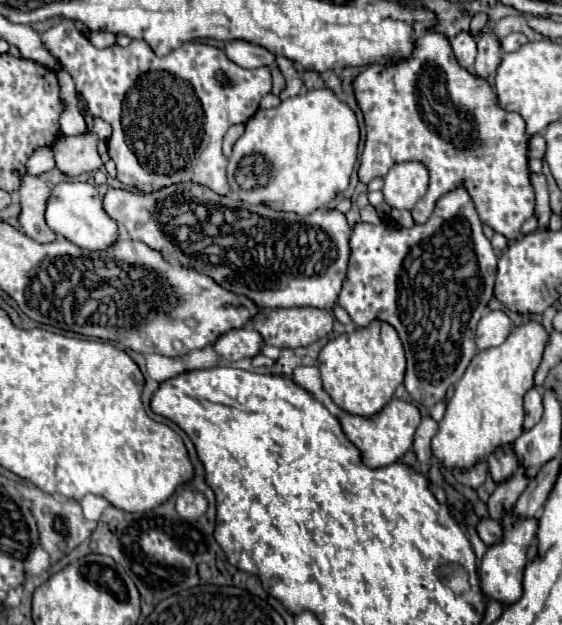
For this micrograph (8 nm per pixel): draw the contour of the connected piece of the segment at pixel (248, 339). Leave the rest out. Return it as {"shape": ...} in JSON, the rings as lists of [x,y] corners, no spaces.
{"shape":[[[242,327],[242,329],[232,329],[224,333],[212,347],[228,363],[234,363],[246,357],[256,357],[262,351],[264,341],[262,337],[258,337],[258,331],[250,327]]]}

